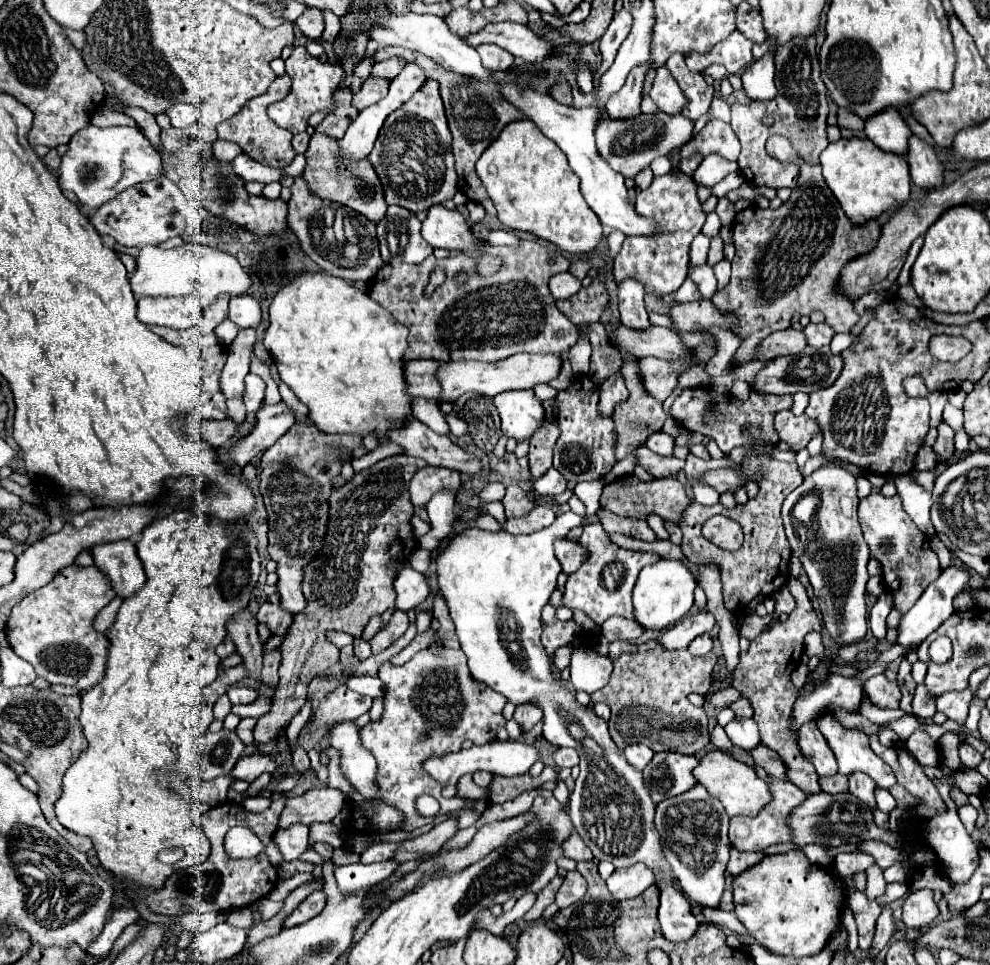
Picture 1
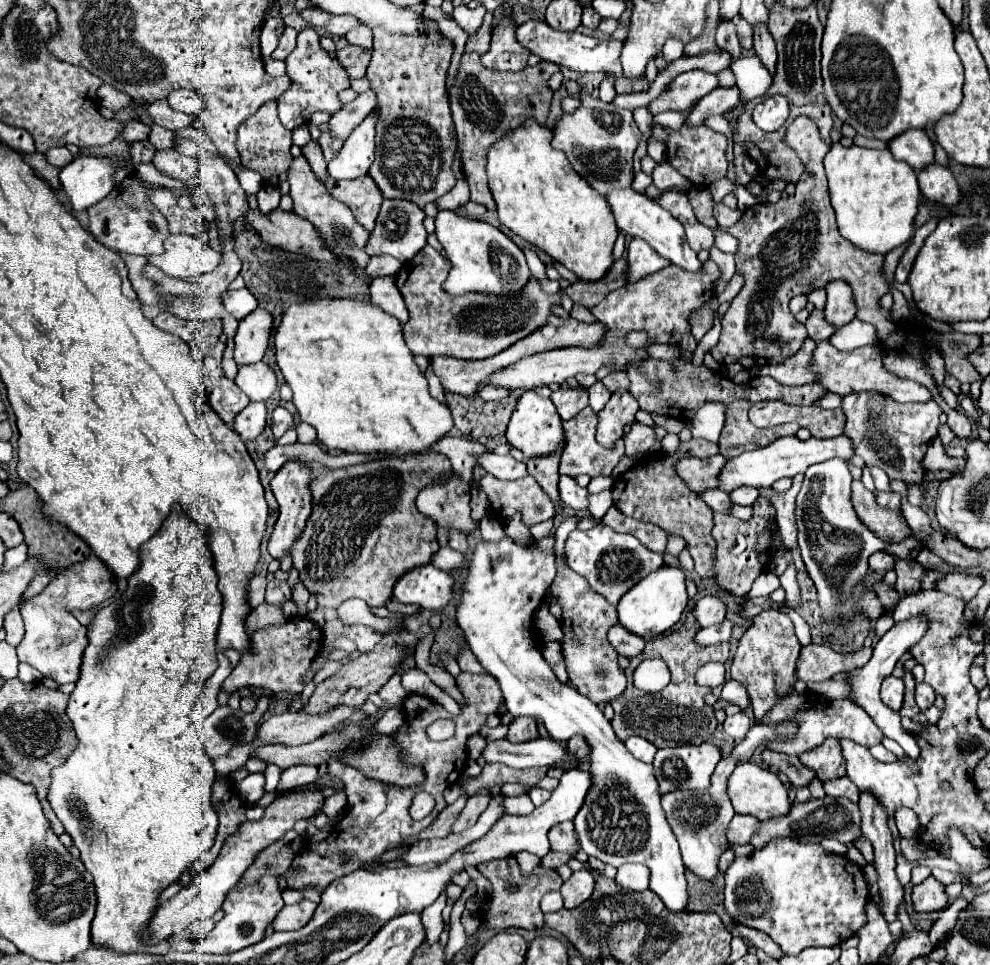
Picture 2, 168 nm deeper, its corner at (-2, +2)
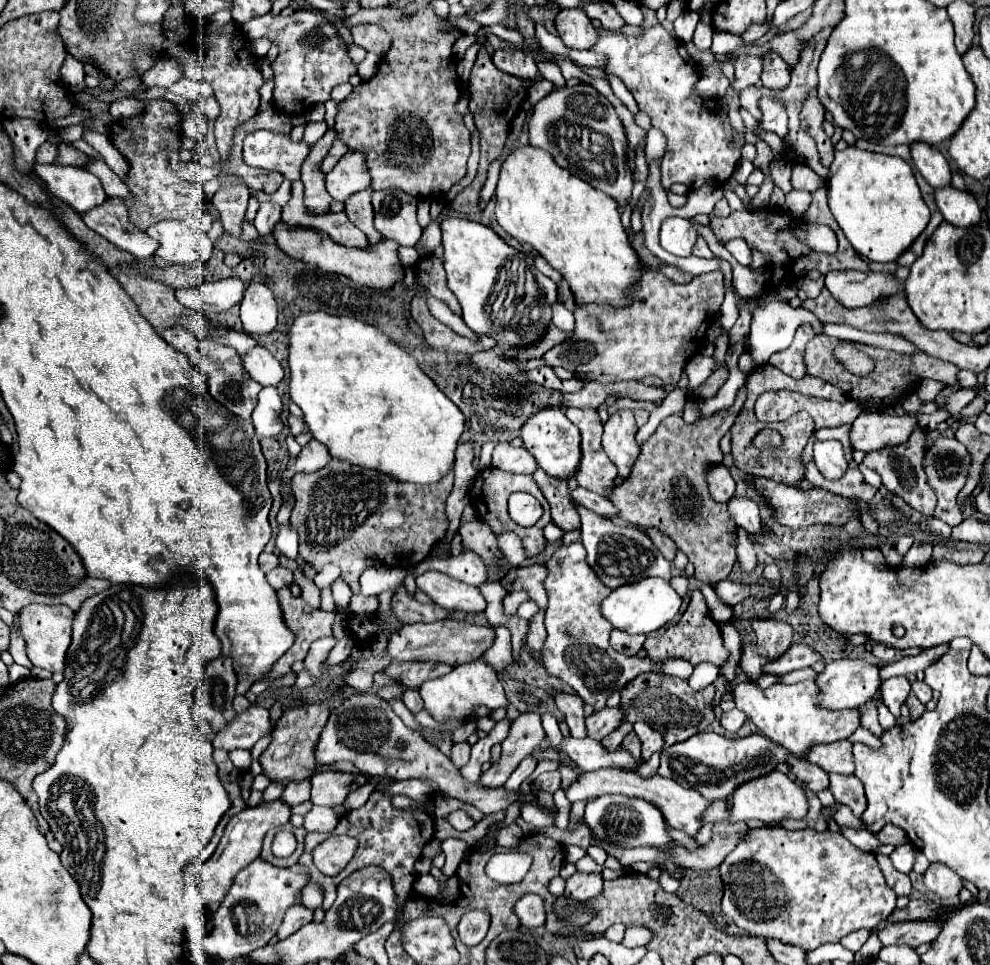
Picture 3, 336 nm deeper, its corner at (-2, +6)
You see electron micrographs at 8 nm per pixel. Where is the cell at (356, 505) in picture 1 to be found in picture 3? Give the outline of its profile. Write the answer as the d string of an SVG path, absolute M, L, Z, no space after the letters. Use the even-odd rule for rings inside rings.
M332 458L330 464L318 472L296 474L292 478L296 504L292 508L290 524L300 536L300 558L316 570L322 570L326 564L336 564L342 570L340 578L344 578L354 594L360 594L358 580L372 560L382 562L388 568L412 568L430 556L434 544L440 542L448 530L444 502L452 490L452 484L454 470L436 484L410 484L400 482L384 472L360 468L336 458Z

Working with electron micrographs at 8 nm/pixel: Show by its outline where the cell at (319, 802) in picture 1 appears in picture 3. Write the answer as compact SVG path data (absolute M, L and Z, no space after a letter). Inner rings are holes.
M272 800L272 802L262 802L254 808L248 806L230 818L230 824L224 830L224 836L222 836L216 852L210 856L210 860L204 862L204 866L200 870L200 876L198 876L200 880L194 880L194 884L198 886L198 890L202 894L204 904L206 906L210 904L209 910L211 912L217 911L219 906L212 906L212 904L220 904L220 900L224 898L224 894L228 892L228 888L232 884L232 878L240 872L240 868L248 866L252 860L256 860L260 856L266 832L272 828L280 828L280 826L288 824L290 814L292 814L290 810L292 808L284 800Z

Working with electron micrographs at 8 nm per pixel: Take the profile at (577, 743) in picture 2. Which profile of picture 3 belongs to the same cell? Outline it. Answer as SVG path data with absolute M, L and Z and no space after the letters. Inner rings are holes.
M602 708L592 716L586 716L586 736L592 740L602 740L612 730L622 724L622 710L620 708Z

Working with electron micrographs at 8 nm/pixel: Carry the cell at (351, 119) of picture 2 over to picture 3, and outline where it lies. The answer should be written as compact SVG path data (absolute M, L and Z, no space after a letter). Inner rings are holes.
M328 128L328 132L312 146L306 162L302 164L302 182L304 182L304 204L308 210L316 214L324 214L330 208L332 198L326 192L324 178L326 174L320 172L320 162L328 154L332 142L336 140L336 128Z

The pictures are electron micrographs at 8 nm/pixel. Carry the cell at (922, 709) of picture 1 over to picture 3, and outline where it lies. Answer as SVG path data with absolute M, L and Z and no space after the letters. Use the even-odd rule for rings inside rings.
M914 682L914 684L912 684L912 692L918 696L918 700L920 700L922 704L926 704L926 702L932 700L932 690L930 690L930 686L926 686L924 682Z

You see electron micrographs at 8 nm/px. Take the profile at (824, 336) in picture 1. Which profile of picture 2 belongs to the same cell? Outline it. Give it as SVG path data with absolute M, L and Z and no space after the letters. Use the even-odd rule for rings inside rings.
M832 280L832 284L826 286L828 300L826 300L826 320L830 324L844 326L854 320L856 316L856 302L854 292L844 280Z

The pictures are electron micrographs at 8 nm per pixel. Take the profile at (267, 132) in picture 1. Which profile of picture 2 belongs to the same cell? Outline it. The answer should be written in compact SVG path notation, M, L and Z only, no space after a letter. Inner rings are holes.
M270 100L268 104L264 104L254 116L250 116L238 128L236 146L246 168L258 172L268 186L280 186L286 180L286 170L288 170L288 164L292 162L292 154L290 154L292 132L282 126L278 112L276 112L276 100Z

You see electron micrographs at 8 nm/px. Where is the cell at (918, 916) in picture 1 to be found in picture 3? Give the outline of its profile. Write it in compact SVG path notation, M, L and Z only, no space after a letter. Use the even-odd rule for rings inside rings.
M934 862L924 874L924 886L938 898L950 900L958 896L962 888L962 878L956 872L952 872L946 864Z

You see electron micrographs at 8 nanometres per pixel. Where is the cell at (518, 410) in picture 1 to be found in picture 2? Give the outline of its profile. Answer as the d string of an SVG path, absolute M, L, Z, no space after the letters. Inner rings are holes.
M524 392L516 404L516 410L512 414L512 420L508 424L506 432L508 442L522 450L526 458L538 458L538 456L550 456L554 452L560 452L564 448L564 428L562 418L556 412L556 406L550 398L542 398L536 392Z

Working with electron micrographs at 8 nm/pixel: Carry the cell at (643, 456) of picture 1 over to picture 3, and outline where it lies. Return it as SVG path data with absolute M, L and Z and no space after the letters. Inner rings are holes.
M716 464L716 468L708 468L708 488L716 502L728 502L734 496L734 478L724 464Z

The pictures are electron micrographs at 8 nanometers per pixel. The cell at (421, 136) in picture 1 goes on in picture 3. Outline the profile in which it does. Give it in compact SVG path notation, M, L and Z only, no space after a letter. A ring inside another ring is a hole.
M386 4L378 8L362 8L358 14L344 18L346 28L358 24L380 26L392 38L392 46L380 60L378 74L358 84L354 92L340 102L336 114L338 138L348 144L348 150L360 150L366 154L374 190L398 188L416 198L438 198L466 176L466 160L470 156L470 132L454 110L460 96L460 80L452 46L464 34L460 30L444 30L444 18L440 18L430 6L406 16L402 10Z

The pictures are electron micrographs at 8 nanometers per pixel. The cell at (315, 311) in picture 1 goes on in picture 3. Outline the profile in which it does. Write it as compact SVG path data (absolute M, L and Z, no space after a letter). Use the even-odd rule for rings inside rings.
M324 310L300 314L288 330L288 340L290 398L302 408L312 436L322 442L334 458L386 472L402 482L432 480L432 476L424 472L436 472L436 460L440 460L444 452L448 452L448 460L452 460L452 448L456 448L464 430L464 414L436 388L420 370L416 358L400 348L400 344L388 340L388 336L354 316L332 316Z

